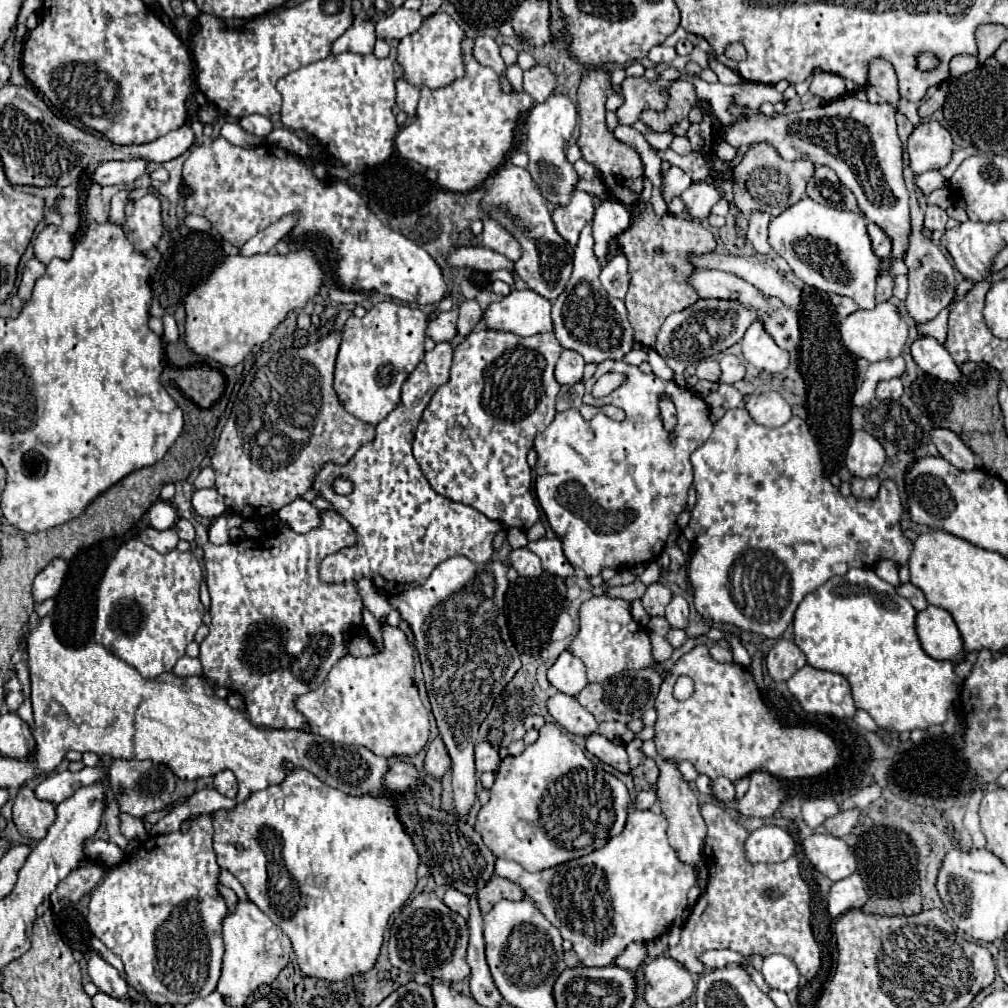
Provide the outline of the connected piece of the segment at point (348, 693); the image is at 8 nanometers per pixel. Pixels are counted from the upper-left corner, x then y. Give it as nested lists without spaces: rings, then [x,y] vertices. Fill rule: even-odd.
[[[383,624],[383,640],[385,650],[369,656],[369,658],[353,658],[351,654],[339,660],[333,666],[327,680],[313,692],[303,694],[297,700],[299,712],[309,720],[309,732],[321,734],[333,742],[365,746],[379,756],[415,756],[429,738],[429,716],[419,698],[419,692],[413,688],[413,648],[407,642],[407,636],[399,628],[391,628]]]

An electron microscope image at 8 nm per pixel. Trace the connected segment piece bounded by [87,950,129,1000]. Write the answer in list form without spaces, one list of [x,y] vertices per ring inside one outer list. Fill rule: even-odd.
[[[91,950],[89,954],[89,960],[87,960],[87,970],[89,970],[89,976],[93,980],[93,984],[107,992],[109,996],[115,996],[115,998],[129,998],[129,992],[127,992],[127,984],[125,980],[119,976],[119,972],[109,964],[105,962],[105,958],[97,952],[97,950]]]

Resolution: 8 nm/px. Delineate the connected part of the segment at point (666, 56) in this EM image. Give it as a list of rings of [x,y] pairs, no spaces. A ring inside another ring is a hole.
[[[663,44],[653,46],[653,48],[651,48],[651,52],[649,52],[649,58],[651,58],[655,64],[661,64],[661,62],[671,64],[671,60],[673,60],[675,56],[677,56],[675,48],[671,48],[671,46],[663,46]]]

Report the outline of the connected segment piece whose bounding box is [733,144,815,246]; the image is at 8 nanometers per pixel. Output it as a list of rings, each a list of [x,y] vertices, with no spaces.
[[[755,144],[745,152],[741,164],[733,170],[735,206],[739,208],[737,246],[743,246],[743,236],[747,232],[747,218],[749,218],[751,210],[767,210],[767,212],[771,212],[771,216],[777,216],[785,208],[799,202],[801,196],[805,194],[807,182],[813,176],[813,168],[815,166],[809,160],[797,160],[797,162],[783,160],[777,154],[777,150],[769,144]]]

